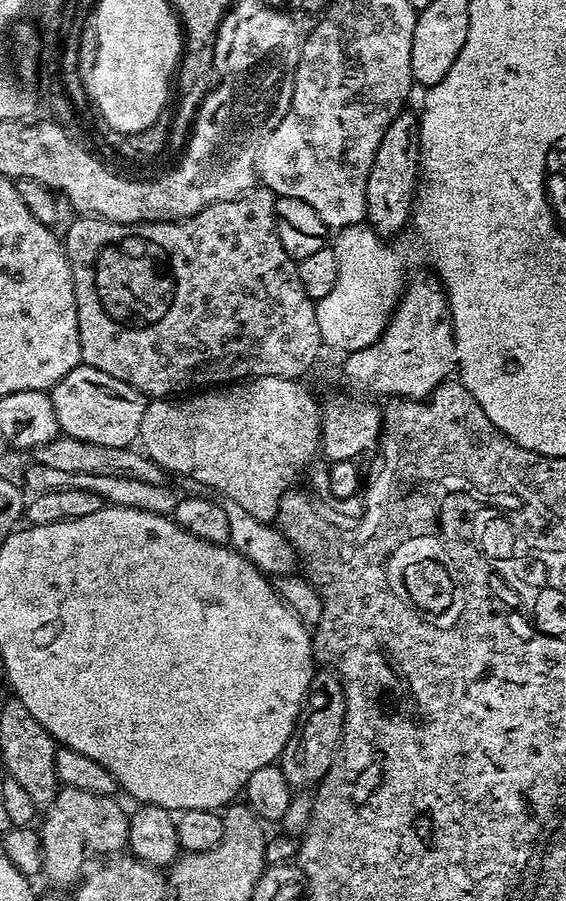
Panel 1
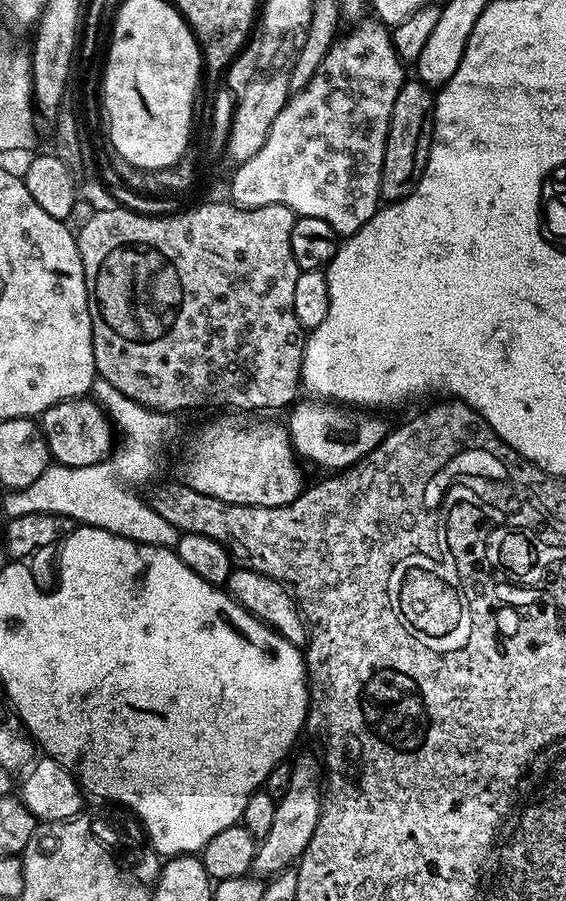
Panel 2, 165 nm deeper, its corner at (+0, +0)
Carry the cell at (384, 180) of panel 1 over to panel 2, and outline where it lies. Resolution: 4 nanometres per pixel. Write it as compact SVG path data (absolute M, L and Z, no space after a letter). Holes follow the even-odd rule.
M418 78L405 79L402 90L398 90L398 98L394 98L394 110L390 114L386 150L382 158L381 201L405 200L418 186L426 170L432 145L432 119L435 109L433 89Z

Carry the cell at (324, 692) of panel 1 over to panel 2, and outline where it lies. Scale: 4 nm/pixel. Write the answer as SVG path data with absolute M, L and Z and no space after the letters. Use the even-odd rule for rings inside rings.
M319 755L300 756L290 764L290 782L278 797L274 810L274 823L259 841L252 872L260 878L272 878L295 865L303 856L314 826L320 817L322 803L322 760Z

